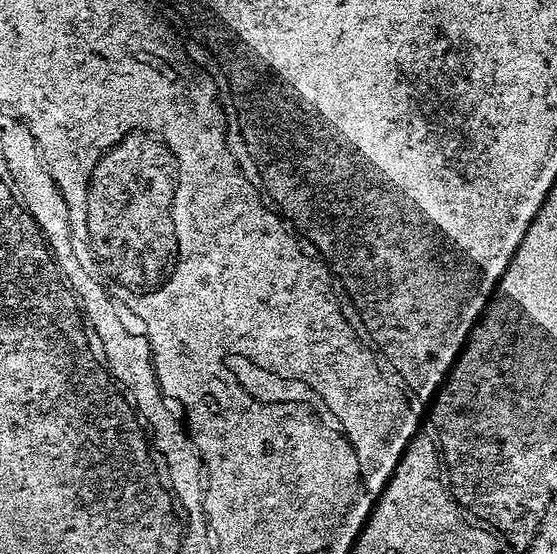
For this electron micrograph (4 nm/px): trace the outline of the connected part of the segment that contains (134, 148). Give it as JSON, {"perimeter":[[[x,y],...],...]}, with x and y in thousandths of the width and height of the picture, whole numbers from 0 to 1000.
{"perimeter":[[[235,229],[228,244],[214,244],[210,262],[171,287],[156,327],[156,388],[145,410],[156,421],[192,417],[192,395],[300,395],[300,410],[307,410],[318,377],[307,359],[314,359],[314,338],[321,338],[320,316],[307,258],[285,236]]]}

